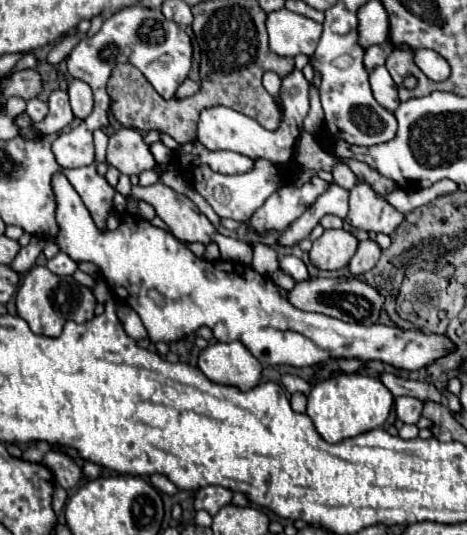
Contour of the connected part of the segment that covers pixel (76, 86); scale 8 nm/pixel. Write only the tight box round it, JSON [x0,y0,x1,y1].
[69,79,93,119]

